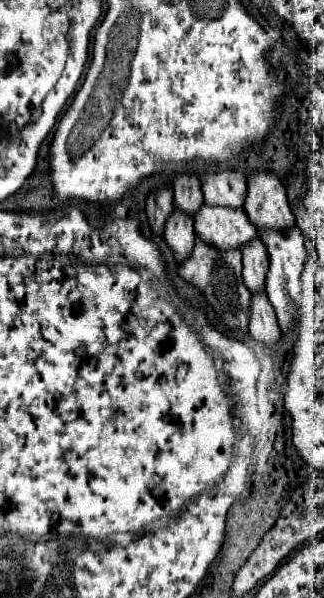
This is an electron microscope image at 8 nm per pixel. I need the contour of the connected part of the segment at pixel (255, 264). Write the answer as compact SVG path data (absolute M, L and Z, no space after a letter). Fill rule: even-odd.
M253 238L253 242L247 242L243 248L243 280L245 286L255 290L265 290L265 274L269 270L269 258L263 242L259 238Z

